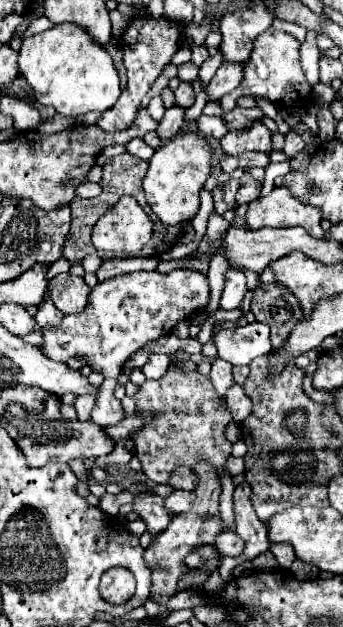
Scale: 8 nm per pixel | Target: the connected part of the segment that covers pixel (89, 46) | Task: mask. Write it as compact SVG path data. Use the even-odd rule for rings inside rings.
M59 24L41 34L25 38L19 50L19 70L25 76L27 84L33 88L33 96L43 106L53 106L61 116L79 116L87 112L105 112L109 110L119 94L119 76L113 66L113 60L105 48L99 48L85 30L75 24Z

